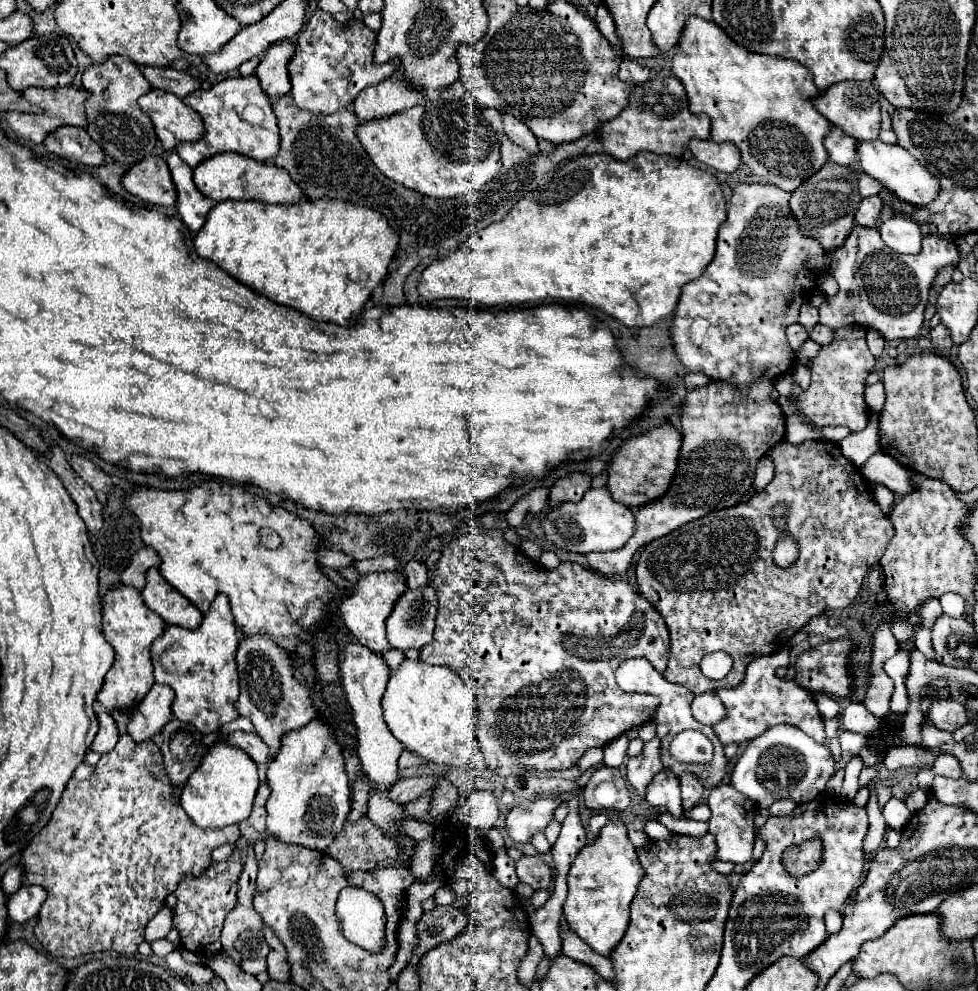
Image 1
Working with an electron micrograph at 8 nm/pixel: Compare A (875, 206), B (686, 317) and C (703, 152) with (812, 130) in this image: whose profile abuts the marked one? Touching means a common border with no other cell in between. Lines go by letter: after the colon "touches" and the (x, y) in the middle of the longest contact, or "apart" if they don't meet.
A: apart
B: touches (777, 187)
C: touches (732, 143)

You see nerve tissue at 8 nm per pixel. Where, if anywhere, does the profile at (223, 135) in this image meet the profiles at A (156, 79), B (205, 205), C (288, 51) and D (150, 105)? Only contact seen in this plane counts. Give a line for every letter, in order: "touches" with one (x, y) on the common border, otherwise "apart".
A: touches (192, 91)
B: touches (183, 159)
C: touches (262, 87)
D: touches (202, 121)

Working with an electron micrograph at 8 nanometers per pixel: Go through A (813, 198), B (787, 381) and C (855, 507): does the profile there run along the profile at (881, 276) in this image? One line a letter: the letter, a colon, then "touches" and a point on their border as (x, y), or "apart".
A: touches (845, 239)
B: apart
C: apart

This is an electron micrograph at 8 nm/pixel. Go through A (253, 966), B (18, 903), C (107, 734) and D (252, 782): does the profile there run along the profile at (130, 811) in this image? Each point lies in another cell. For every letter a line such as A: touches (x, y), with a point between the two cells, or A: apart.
A: apart
B: touches (45, 896)
C: touches (113, 747)
D: touches (194, 823)

